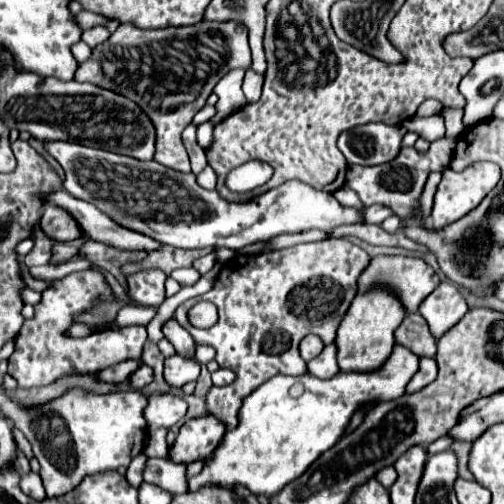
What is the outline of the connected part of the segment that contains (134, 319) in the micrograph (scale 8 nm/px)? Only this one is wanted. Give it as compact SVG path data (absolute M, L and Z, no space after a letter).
M125 306L117 314L117 326L133 326L143 324L147 326L149 320L155 316L155 308L139 308L139 306Z

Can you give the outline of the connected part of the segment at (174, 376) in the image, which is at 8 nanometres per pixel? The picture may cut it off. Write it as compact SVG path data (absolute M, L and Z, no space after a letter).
M181 354L165 358L165 380L173 388L181 388L185 382L197 380L197 376L199 376L199 362L195 358L187 358Z

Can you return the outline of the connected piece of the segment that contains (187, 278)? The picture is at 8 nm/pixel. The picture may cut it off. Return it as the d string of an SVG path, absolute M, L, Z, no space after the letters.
M179 268L179 270L175 270L171 276L173 276L181 286L195 284L195 282L201 278L201 274L199 274L195 268Z

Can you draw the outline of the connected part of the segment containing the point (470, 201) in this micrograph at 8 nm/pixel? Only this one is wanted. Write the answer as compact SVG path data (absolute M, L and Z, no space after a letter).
M475 162L473 166L465 168L463 172L455 172L455 170L447 168L443 172L443 180L435 194L435 204L433 204L433 212L431 212L433 228L445 228L447 224L457 222L459 218L469 214L497 186L497 182L499 182L499 166L491 164L491 162Z

